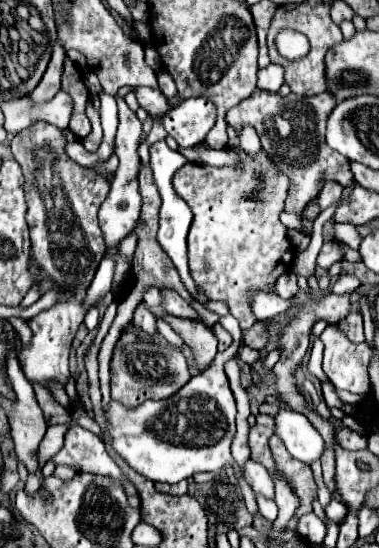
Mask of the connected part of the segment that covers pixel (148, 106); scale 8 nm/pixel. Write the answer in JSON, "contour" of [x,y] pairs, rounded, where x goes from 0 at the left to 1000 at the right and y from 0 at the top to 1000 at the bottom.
{"contour":[[[359,159],[364,188],[375,199],[391,203],[396,214],[417,214],[449,203],[443,181],[427,173],[422,162],[396,162],[396,159]]]}

